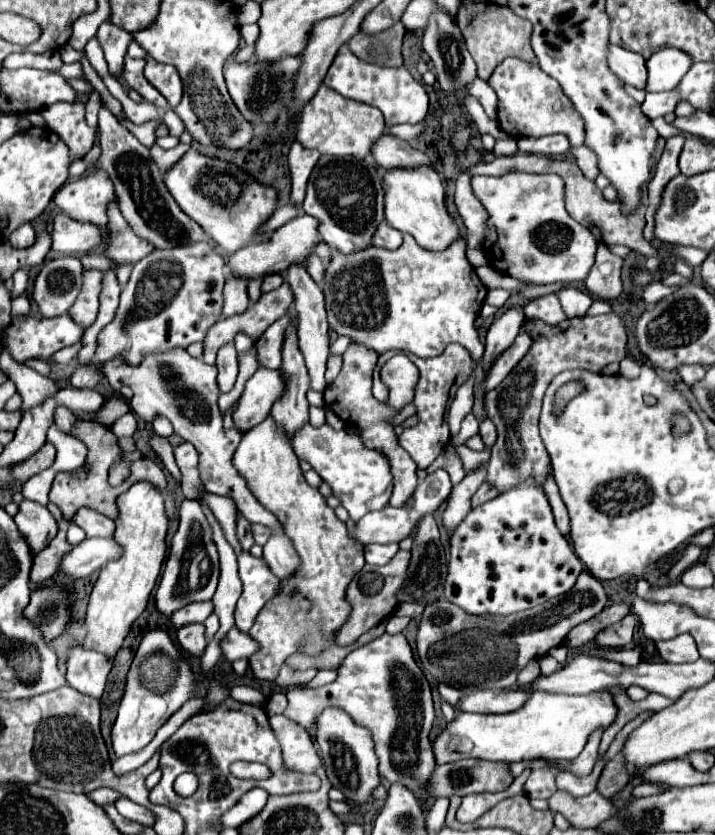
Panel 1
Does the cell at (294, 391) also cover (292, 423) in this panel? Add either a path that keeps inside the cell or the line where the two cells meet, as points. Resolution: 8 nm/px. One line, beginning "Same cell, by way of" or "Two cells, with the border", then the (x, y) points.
Same cell, by way of (291, 409), (294, 421)

